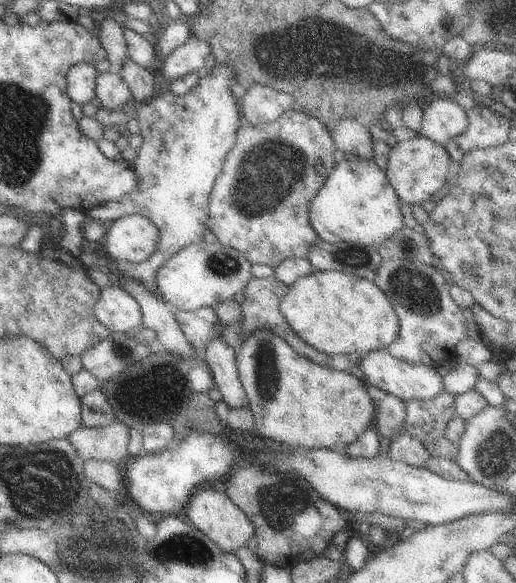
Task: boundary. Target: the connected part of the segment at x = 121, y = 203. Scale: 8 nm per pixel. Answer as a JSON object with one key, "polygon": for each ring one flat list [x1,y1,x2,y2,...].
{"polygon":[[217,64,211,75,200,74,199,85,186,96,177,97,167,91,133,107,143,144,131,165,134,174,141,178,129,194,88,211,90,220,106,225,127,215,141,215,157,226,160,234,157,250,142,263,121,264,117,268,121,276,139,280,155,295,157,270,182,248,203,242,205,234,210,232,207,226,209,196,243,123,239,100,230,90,231,84,236,82,231,66]]}

